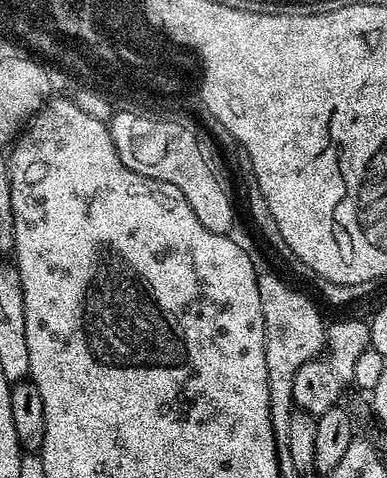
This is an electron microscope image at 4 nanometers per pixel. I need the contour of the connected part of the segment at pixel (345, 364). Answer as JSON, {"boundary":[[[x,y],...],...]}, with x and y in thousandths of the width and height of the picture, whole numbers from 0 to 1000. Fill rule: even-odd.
{"boundary":[[[897,663],[889,672],[853,674],[845,680],[840,736],[814,753],[788,759],[757,793],[762,847],[780,862],[804,864],[814,872],[868,854],[879,845],[876,828],[912,799],[912,766],[922,762],[925,747],[956,726],[953,678],[946,669],[925,672],[917,663]]]}

